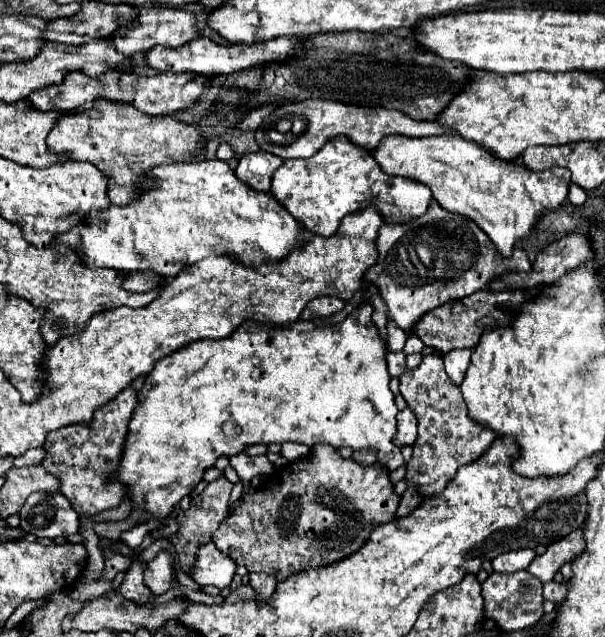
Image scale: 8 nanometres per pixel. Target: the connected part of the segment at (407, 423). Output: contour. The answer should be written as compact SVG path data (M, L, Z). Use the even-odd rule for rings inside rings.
M407 407L397 415L397 435L395 435L395 443L399 447L403 445L413 445L417 439L417 417L415 413Z

